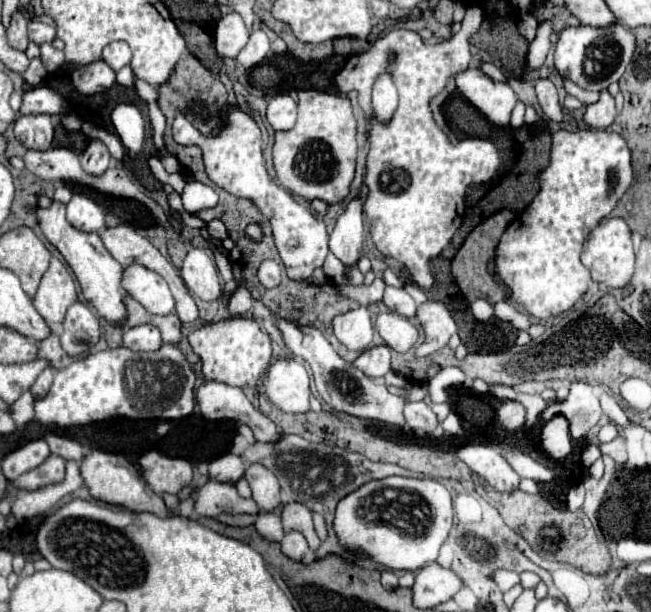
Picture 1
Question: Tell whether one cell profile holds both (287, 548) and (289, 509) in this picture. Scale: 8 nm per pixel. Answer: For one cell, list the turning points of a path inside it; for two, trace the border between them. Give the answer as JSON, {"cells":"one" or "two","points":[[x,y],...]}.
{"cells":"two","points":[[285,533],[293,531],[301,532],[304,535],[304,538],[306,538],[307,543],[310,545],[310,548],[316,552]]}

